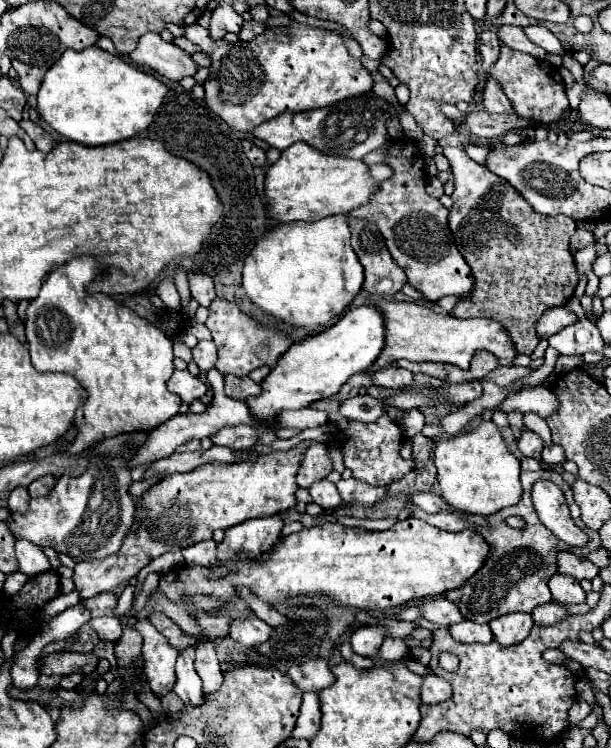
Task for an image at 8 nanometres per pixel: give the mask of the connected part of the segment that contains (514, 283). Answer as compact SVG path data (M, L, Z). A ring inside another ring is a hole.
M446 146L443 148L443 154L448 158L454 176L454 194L452 194L454 206L450 208L448 214L448 226L454 234L456 248L468 262L470 272L474 276L472 292L468 296L458 298L452 314L458 318L484 316L500 322L508 332L508 336L512 338L516 352L530 356L538 344L538 336L534 330L538 318L548 308L564 306L574 294L574 288L578 284L576 264L568 242L576 230L576 224L568 216L550 218L534 212L534 208L528 202L524 202L524 198L520 198L520 192L516 192L516 188L512 188L500 176L492 174L486 166L468 158L468 155L458 147Z

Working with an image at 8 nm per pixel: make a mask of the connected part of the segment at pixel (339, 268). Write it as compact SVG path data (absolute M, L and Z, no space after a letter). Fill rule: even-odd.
M328 216L318 222L294 222L274 226L260 238L260 242L256 242L252 252L246 256L242 276L244 290L258 308L294 326L328 324L354 300L364 280L362 264L358 262L358 256L350 246L350 228L346 216Z

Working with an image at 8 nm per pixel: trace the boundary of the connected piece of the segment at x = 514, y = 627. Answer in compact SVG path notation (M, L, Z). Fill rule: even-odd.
M526 612L504 614L504 616L490 622L490 628L494 632L494 640L500 642L500 646L520 644L532 626L534 626L534 622L532 622L530 614L526 614Z

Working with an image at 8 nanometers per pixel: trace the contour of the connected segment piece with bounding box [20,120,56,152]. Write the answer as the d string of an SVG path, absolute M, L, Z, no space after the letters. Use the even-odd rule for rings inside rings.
M22 120L20 126L26 130L26 134L32 138L32 142L36 144L36 148L40 152L50 152L54 148L54 144L56 144L54 138L42 126L38 126L38 124L30 122L30 120Z

